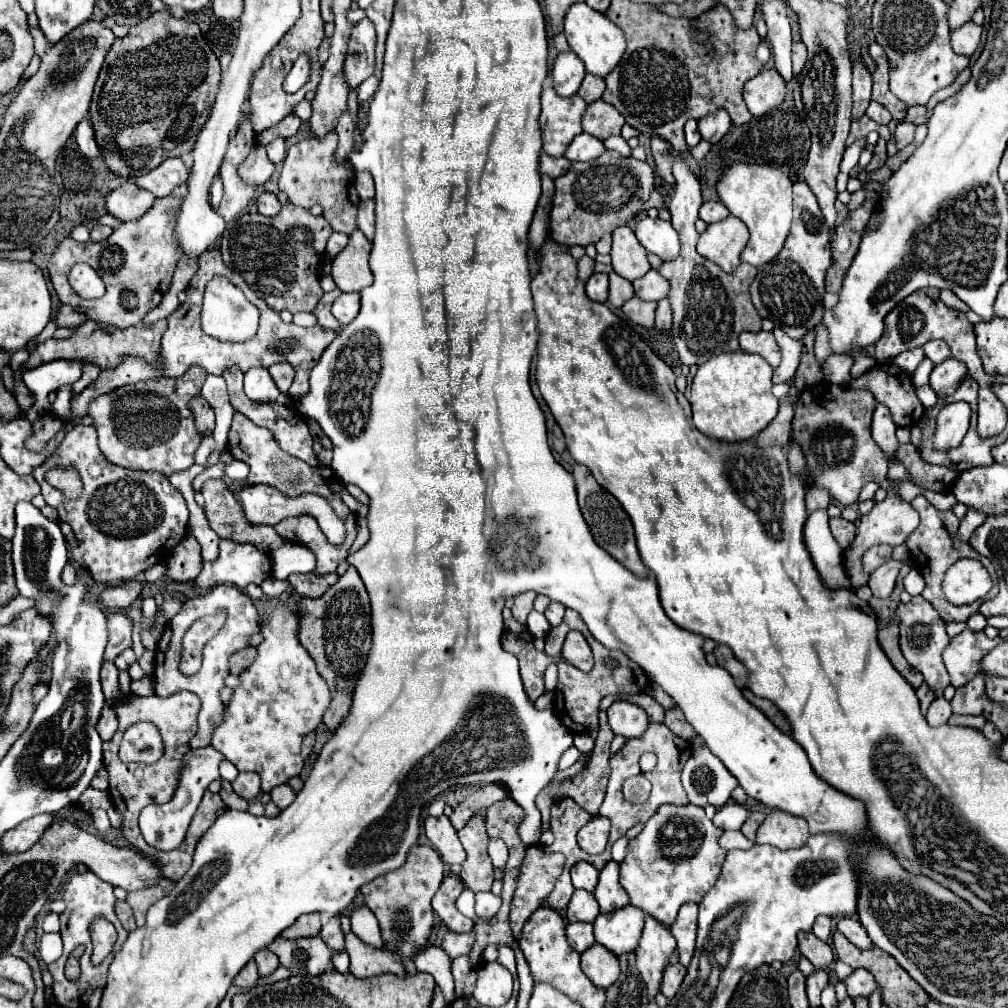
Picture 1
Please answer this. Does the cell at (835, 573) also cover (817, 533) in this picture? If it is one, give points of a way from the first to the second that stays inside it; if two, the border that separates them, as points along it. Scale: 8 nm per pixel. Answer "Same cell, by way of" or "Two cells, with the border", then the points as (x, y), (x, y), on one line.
Same cell, by way of (834, 573)

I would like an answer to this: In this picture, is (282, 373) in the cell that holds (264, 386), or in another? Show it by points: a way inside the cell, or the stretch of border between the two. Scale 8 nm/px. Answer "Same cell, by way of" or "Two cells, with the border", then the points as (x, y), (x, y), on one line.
Two cells, with the border (269, 369), (269, 372), (271, 373), (271, 376), (273, 377), (273, 380), (275, 381), (277, 388), (279, 388), (281, 392), (288, 393)

